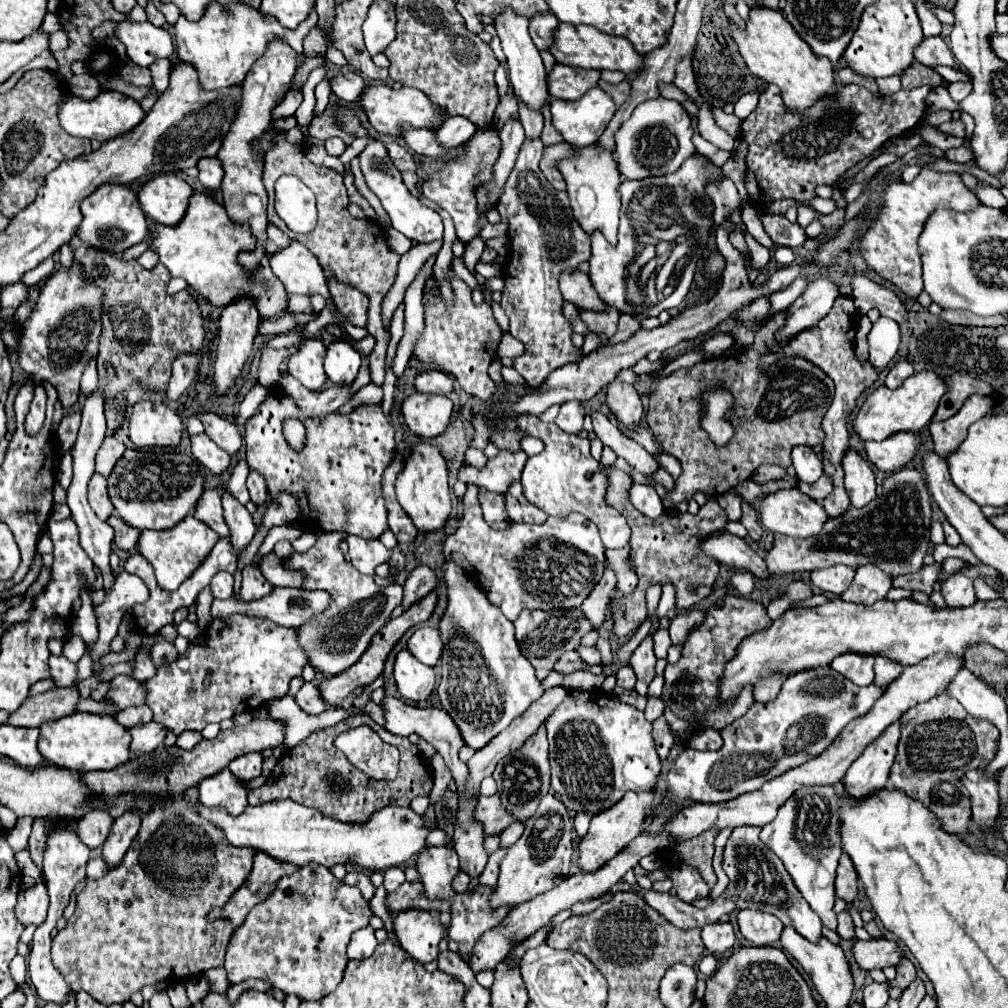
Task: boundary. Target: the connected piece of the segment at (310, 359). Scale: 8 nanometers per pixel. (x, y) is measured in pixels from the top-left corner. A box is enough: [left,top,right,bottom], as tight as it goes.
[287,338,327,392]

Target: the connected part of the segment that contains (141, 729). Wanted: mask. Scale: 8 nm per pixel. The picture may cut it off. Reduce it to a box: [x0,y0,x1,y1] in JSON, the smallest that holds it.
[129,722,167,756]

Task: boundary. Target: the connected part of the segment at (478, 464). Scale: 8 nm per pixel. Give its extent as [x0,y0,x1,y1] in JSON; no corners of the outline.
[465,447,487,468]

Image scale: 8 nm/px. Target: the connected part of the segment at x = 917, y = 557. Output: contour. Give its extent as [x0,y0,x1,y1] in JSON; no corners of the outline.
[765,468,931,574]

